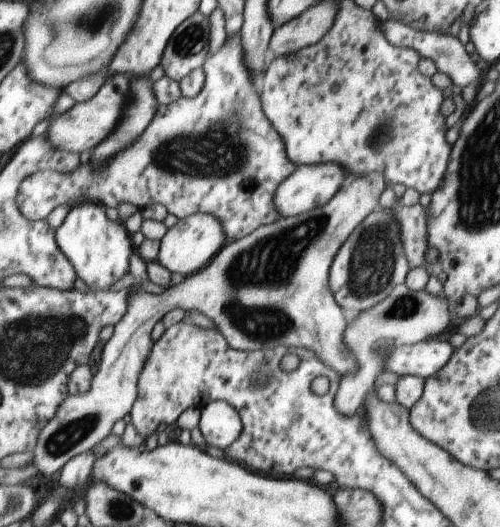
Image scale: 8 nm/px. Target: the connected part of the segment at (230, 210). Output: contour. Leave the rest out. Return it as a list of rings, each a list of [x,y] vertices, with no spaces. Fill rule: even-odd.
[[[232,35],[224,39],[218,50],[205,57],[202,67],[204,81],[198,95],[191,98],[180,96],[168,105],[157,106],[152,121],[138,135],[138,139],[130,147],[118,151],[118,155],[110,157],[104,165],[92,169],[86,162],[80,164],[74,175],[60,171],[41,171],[25,178],[17,194],[17,204],[21,212],[31,220],[46,220],[58,205],[70,205],[72,208],[86,200],[114,208],[120,203],[132,203],[141,209],[147,205],[165,206],[166,203],[170,205],[170,197],[172,201],[174,197],[178,197],[174,209],[166,208],[167,213],[172,213],[178,220],[197,213],[217,216],[225,227],[225,235],[230,242],[252,233],[257,227],[277,222],[281,218],[281,213],[274,204],[274,191],[294,173],[297,166],[286,155],[282,136],[269,122],[261,107],[260,92],[253,80],[253,72],[246,64],[241,36]],[[172,165],[174,165],[172,191],[188,187],[188,165],[190,165],[190,191],[178,191],[178,195],[170,191]]]

